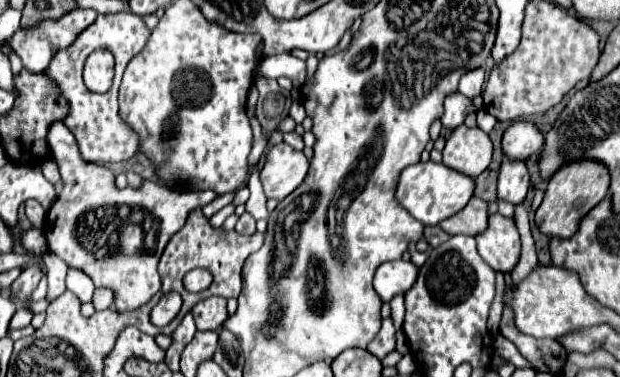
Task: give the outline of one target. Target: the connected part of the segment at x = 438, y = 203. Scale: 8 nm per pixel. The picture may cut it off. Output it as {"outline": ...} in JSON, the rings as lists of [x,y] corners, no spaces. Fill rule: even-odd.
{"outline":[[[432,160],[418,162],[414,166],[408,166],[402,170],[398,184],[396,184],[396,200],[398,204],[408,210],[416,220],[420,220],[424,226],[436,226],[444,218],[450,218],[460,208],[466,206],[468,198],[474,194],[474,180],[454,172],[452,168],[444,164],[436,164]]]}

